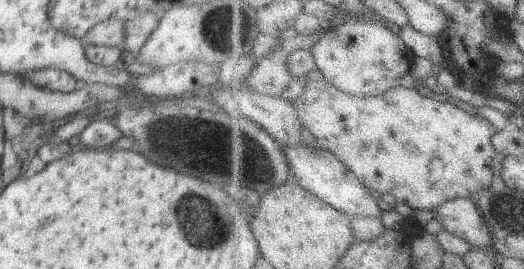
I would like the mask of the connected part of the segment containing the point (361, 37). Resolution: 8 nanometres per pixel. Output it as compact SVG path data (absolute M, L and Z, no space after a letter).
M381 18L338 20L312 52L325 78L347 93L365 97L380 96L401 86L417 60L401 32Z

